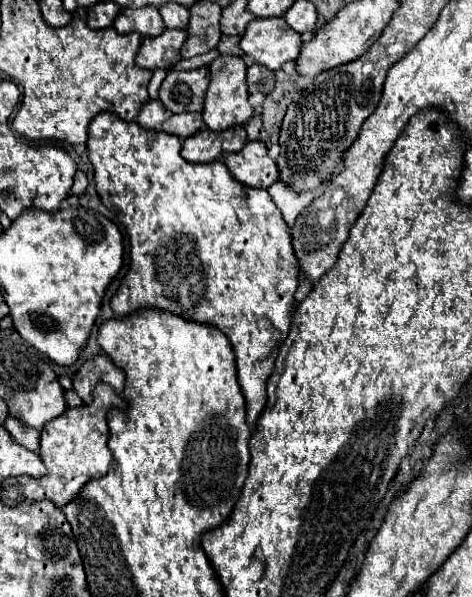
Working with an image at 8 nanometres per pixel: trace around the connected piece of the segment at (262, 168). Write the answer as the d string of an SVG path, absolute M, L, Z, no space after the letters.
M247 141L239 153L223 153L219 157L233 177L249 187L267 189L279 177L275 161L267 155L267 147L263 141Z

